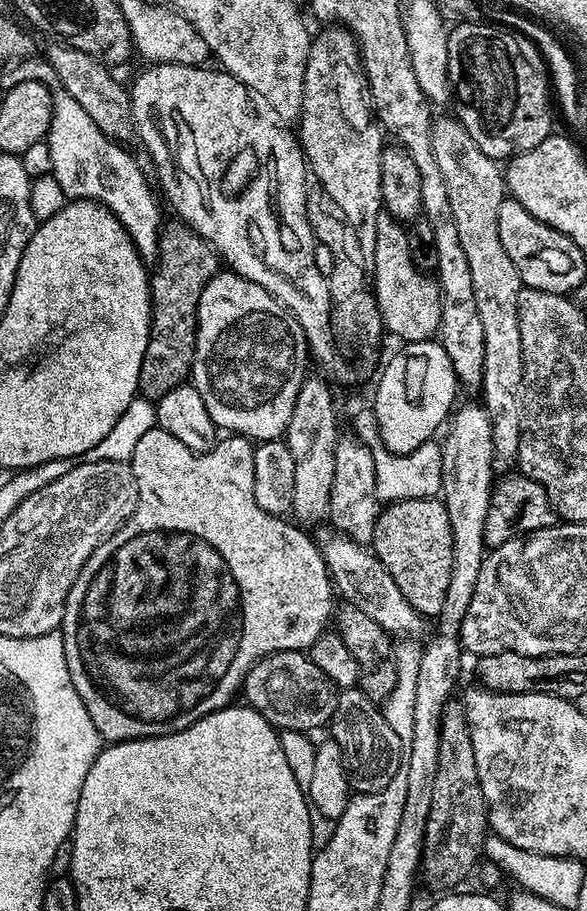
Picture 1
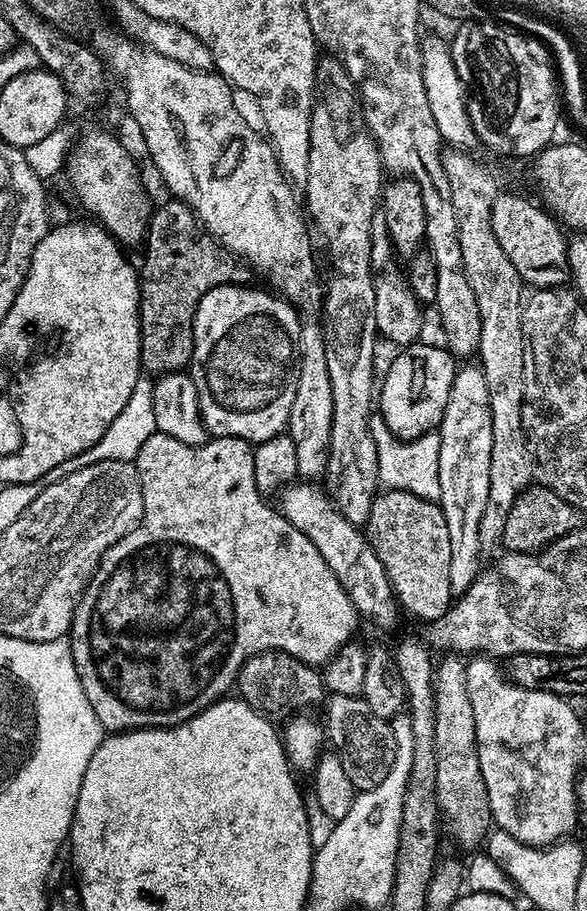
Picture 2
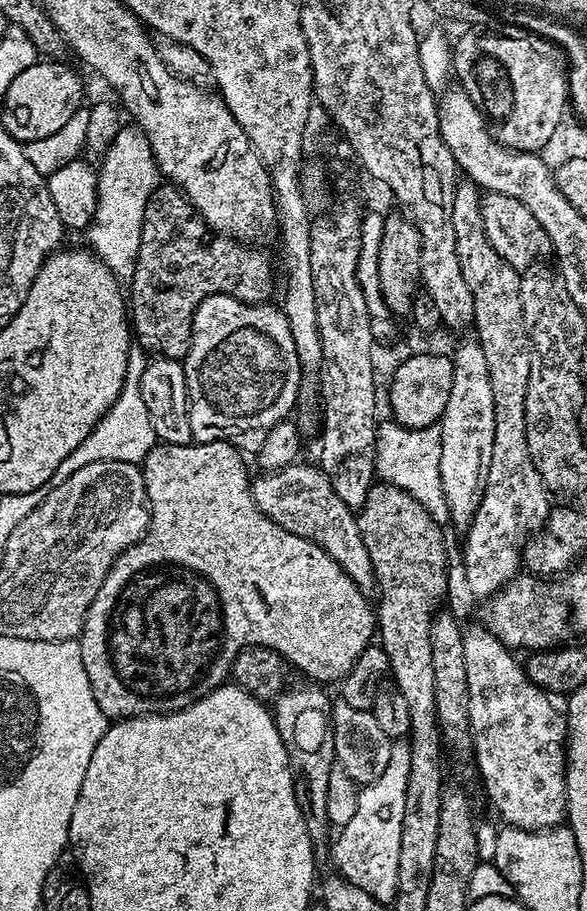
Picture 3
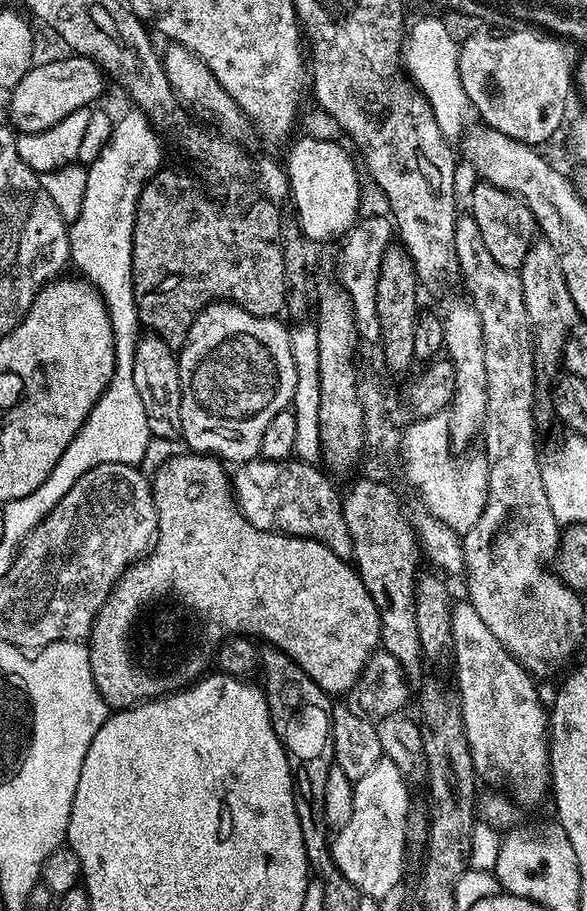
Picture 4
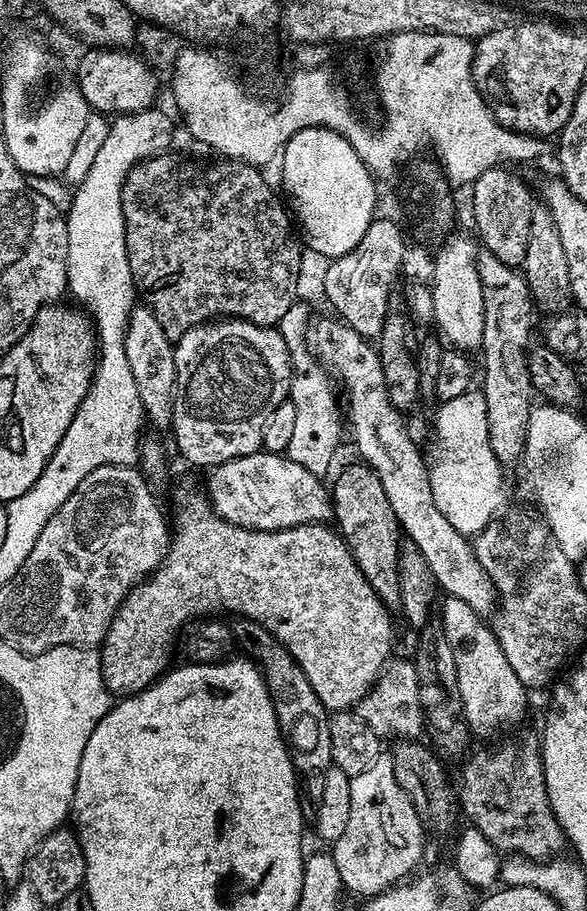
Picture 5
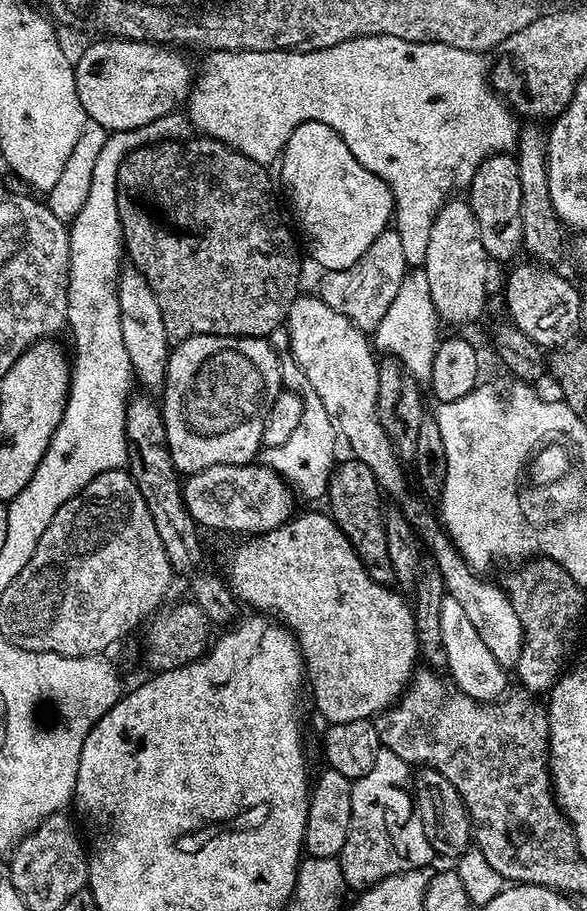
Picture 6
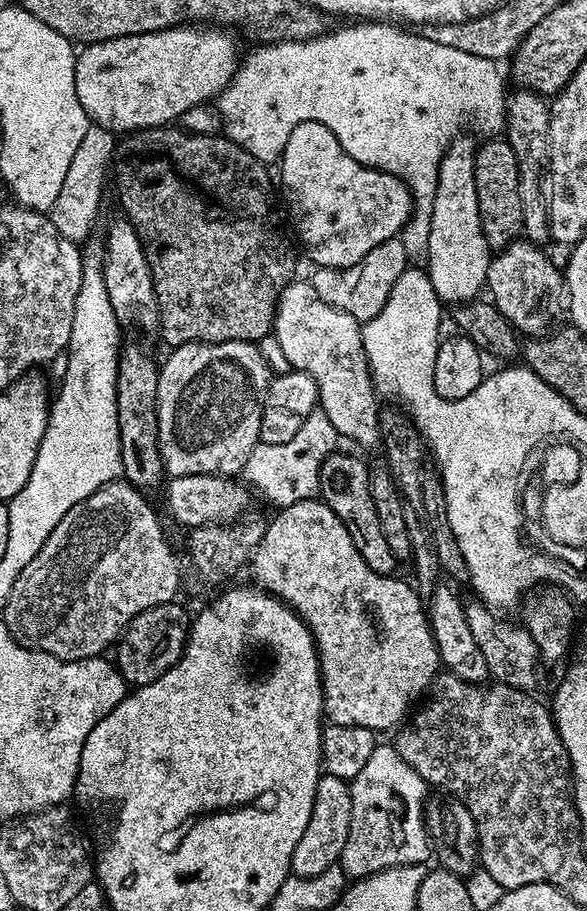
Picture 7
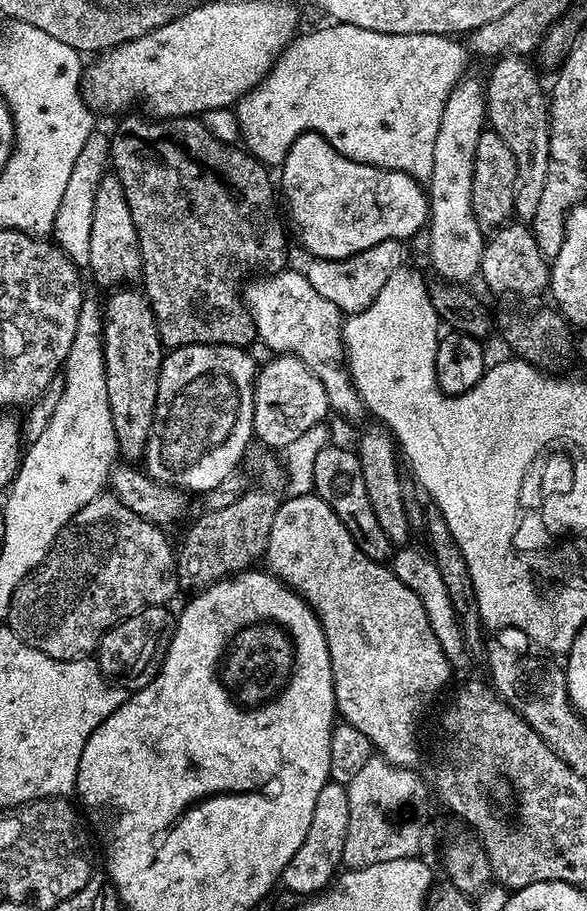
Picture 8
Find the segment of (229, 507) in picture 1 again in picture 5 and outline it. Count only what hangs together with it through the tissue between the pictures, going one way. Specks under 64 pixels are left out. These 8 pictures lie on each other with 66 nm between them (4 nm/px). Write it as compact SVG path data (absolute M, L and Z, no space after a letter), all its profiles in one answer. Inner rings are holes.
M196 492L181 494L176 526L174 522L164 561L120 603L103 638L99 649L100 665L109 692L120 698L135 696L155 684L173 663L172 647L176 644L176 635L180 631L183 633L197 618L220 614L225 608L228 612L236 612L232 614L237 617L263 624L275 640L284 645L329 713L355 709L389 663L396 628L392 625L393 613L380 601L374 586L366 582L362 570L358 570L358 562L354 562L343 536L327 523L286 528L283 532L243 528L216 515L211 503L201 493L200 496Z

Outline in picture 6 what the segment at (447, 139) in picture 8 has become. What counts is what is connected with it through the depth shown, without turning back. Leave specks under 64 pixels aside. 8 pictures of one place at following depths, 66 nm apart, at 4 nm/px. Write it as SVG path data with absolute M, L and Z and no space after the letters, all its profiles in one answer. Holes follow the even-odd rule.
M467 199L445 201L430 230L430 241L422 271L430 284L435 315L452 324L468 324L480 317L486 304L486 282L490 261L482 246L477 220Z

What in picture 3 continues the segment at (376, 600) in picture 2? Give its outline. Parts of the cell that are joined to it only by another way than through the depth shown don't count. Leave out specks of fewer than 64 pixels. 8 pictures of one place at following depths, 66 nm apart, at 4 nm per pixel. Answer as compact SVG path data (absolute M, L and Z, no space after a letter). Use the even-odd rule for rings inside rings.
M297 462L285 468L279 468L277 472L264 472L257 480L255 477L251 481L252 497L258 510L262 510L266 518L282 526L282 530L290 530L290 534L298 534L298 538L306 538L322 550L326 550L326 554L330 554L330 558L334 558L334 562L342 566L342 570L354 582L354 586L358 586L366 594L375 593L377 591L376 571L370 562L370 554L366 551L366 542L362 542L362 534L358 530L353 509L348 508L346 502L338 498L338 494L334 494L334 486L330 486L330 478L326 478L326 474L319 466L312 465L311 468L304 463Z

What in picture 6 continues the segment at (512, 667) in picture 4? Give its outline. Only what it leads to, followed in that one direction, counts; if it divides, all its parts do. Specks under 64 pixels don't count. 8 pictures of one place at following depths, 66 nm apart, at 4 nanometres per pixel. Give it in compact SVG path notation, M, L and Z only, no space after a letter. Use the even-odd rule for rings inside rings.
M449 595L445 596L440 617L442 618L442 646L446 646L448 659L446 672L452 683L475 700L491 702L501 699L509 687L508 680L504 677L506 669L499 664L489 647L482 642L481 635L478 634L473 623L466 618L465 611L462 610L459 602Z

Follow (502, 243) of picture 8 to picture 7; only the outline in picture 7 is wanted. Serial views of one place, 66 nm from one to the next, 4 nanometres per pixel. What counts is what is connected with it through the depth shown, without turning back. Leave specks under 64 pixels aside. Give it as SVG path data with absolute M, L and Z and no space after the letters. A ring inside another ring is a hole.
M517 238L499 249L489 262L486 292L491 303L517 333L525 332L524 336L528 338L544 336L556 324L555 320L566 312L564 273L558 264L556 268L544 250L527 238Z

